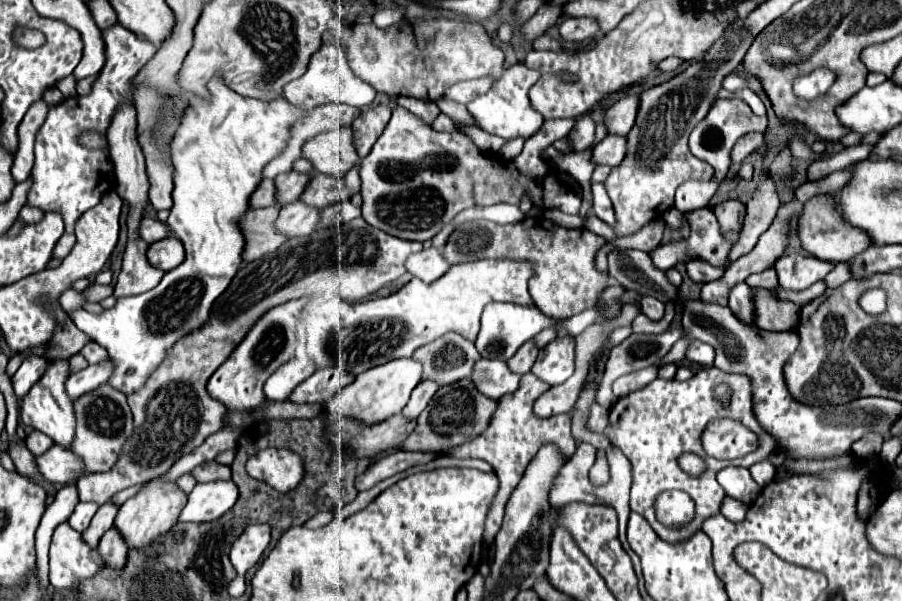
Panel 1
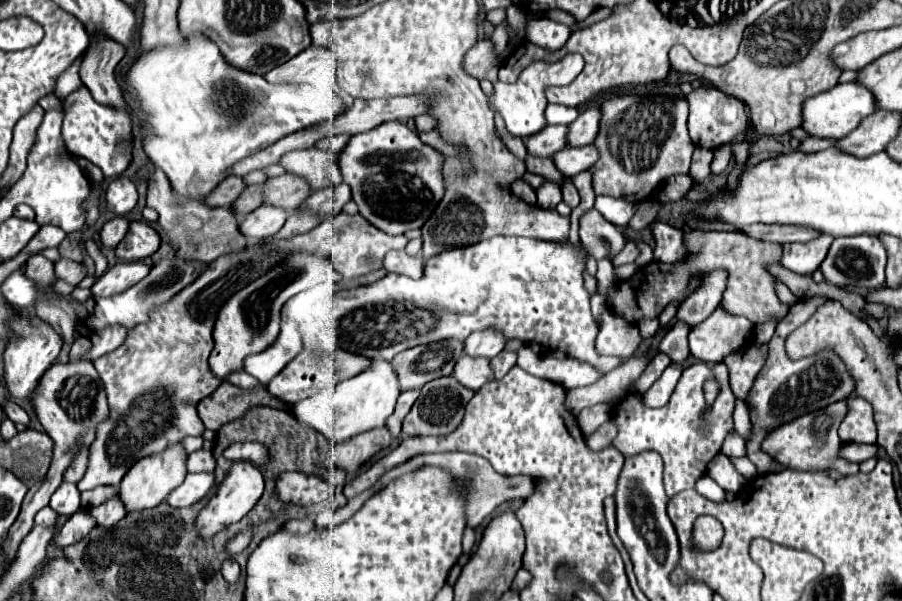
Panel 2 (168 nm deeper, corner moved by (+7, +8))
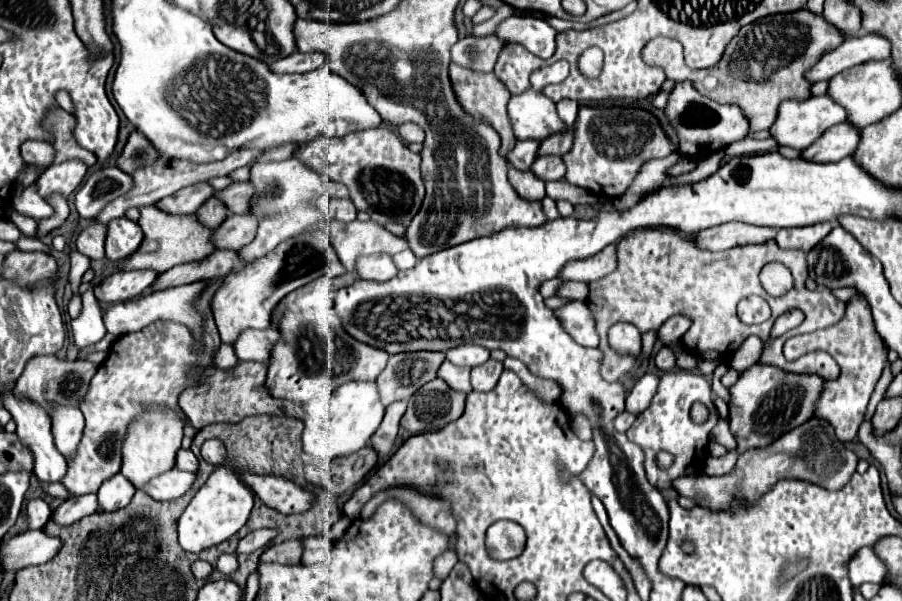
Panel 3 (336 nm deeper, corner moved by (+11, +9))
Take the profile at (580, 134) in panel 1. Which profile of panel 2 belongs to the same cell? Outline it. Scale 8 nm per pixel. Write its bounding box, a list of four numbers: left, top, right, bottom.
[525,125,567,157]

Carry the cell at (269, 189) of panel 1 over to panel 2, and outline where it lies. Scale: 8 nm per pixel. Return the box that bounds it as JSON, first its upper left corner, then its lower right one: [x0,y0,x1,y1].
[203,177,245,207]

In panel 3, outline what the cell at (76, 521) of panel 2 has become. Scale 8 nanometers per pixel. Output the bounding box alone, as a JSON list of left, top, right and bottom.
[1,530,63,572]

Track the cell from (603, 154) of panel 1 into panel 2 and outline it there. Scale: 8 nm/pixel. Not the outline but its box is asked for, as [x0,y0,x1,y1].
[553,145,597,177]

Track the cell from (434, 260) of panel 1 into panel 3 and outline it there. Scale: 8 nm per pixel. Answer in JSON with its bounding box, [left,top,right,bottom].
[357,254,399,280]

